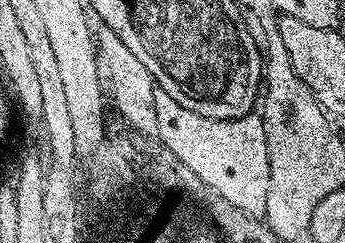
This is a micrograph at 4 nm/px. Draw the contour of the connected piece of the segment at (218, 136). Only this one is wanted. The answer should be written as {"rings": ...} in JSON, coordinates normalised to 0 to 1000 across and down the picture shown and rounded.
{"rings":[[[449,358],[455,572],[493,593],[504,642],[528,642],[559,716],[606,761],[629,819],[751,893],[774,827],[780,658],[757,473],[693,473],[684,494],[617,494],[533,453],[475,366]]]}

